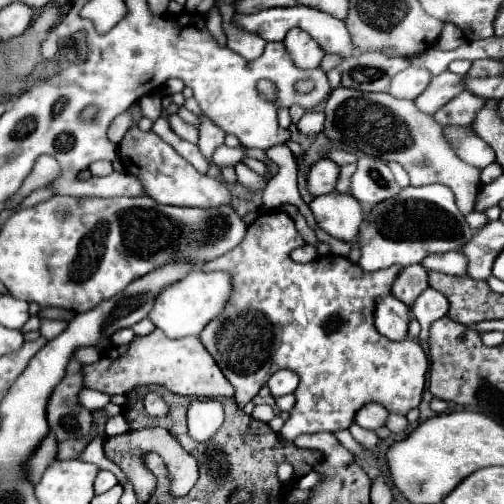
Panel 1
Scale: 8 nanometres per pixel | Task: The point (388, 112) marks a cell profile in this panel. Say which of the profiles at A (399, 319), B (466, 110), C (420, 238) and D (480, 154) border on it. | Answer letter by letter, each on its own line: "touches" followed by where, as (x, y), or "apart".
A: apart
B: touches (437, 121)
C: touches (445, 186)
D: touches (455, 151)

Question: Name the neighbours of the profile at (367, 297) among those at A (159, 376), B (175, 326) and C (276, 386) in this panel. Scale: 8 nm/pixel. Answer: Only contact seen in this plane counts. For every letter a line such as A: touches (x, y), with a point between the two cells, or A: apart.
A: touches (217, 365)
B: touches (227, 299)
C: touches (289, 370)

